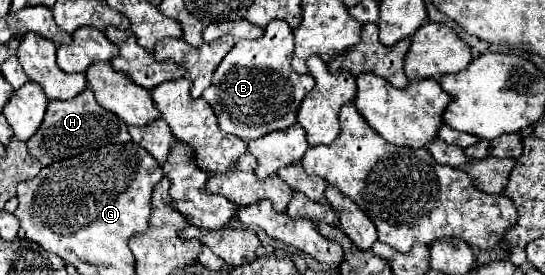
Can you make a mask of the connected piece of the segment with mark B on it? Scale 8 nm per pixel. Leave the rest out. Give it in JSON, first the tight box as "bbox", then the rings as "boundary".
{"bbox":[203,20,315,142],"boundary":[[[273,20],[259,40],[239,40],[231,48],[231,52],[221,60],[221,66],[217,66],[211,86],[203,92],[203,98],[211,104],[219,128],[223,132],[235,134],[243,142],[249,142],[273,130],[285,130],[297,122],[299,104],[305,98],[305,94],[313,90],[315,82],[309,74],[301,76],[291,68],[291,56],[293,56],[293,30],[285,20]]]}

